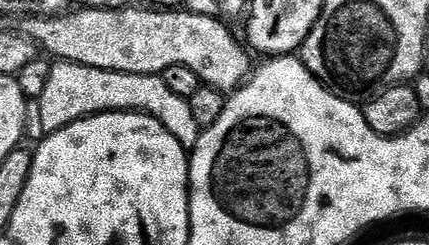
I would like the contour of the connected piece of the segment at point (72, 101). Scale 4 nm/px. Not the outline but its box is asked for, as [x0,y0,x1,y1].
[39,69,202,147]

